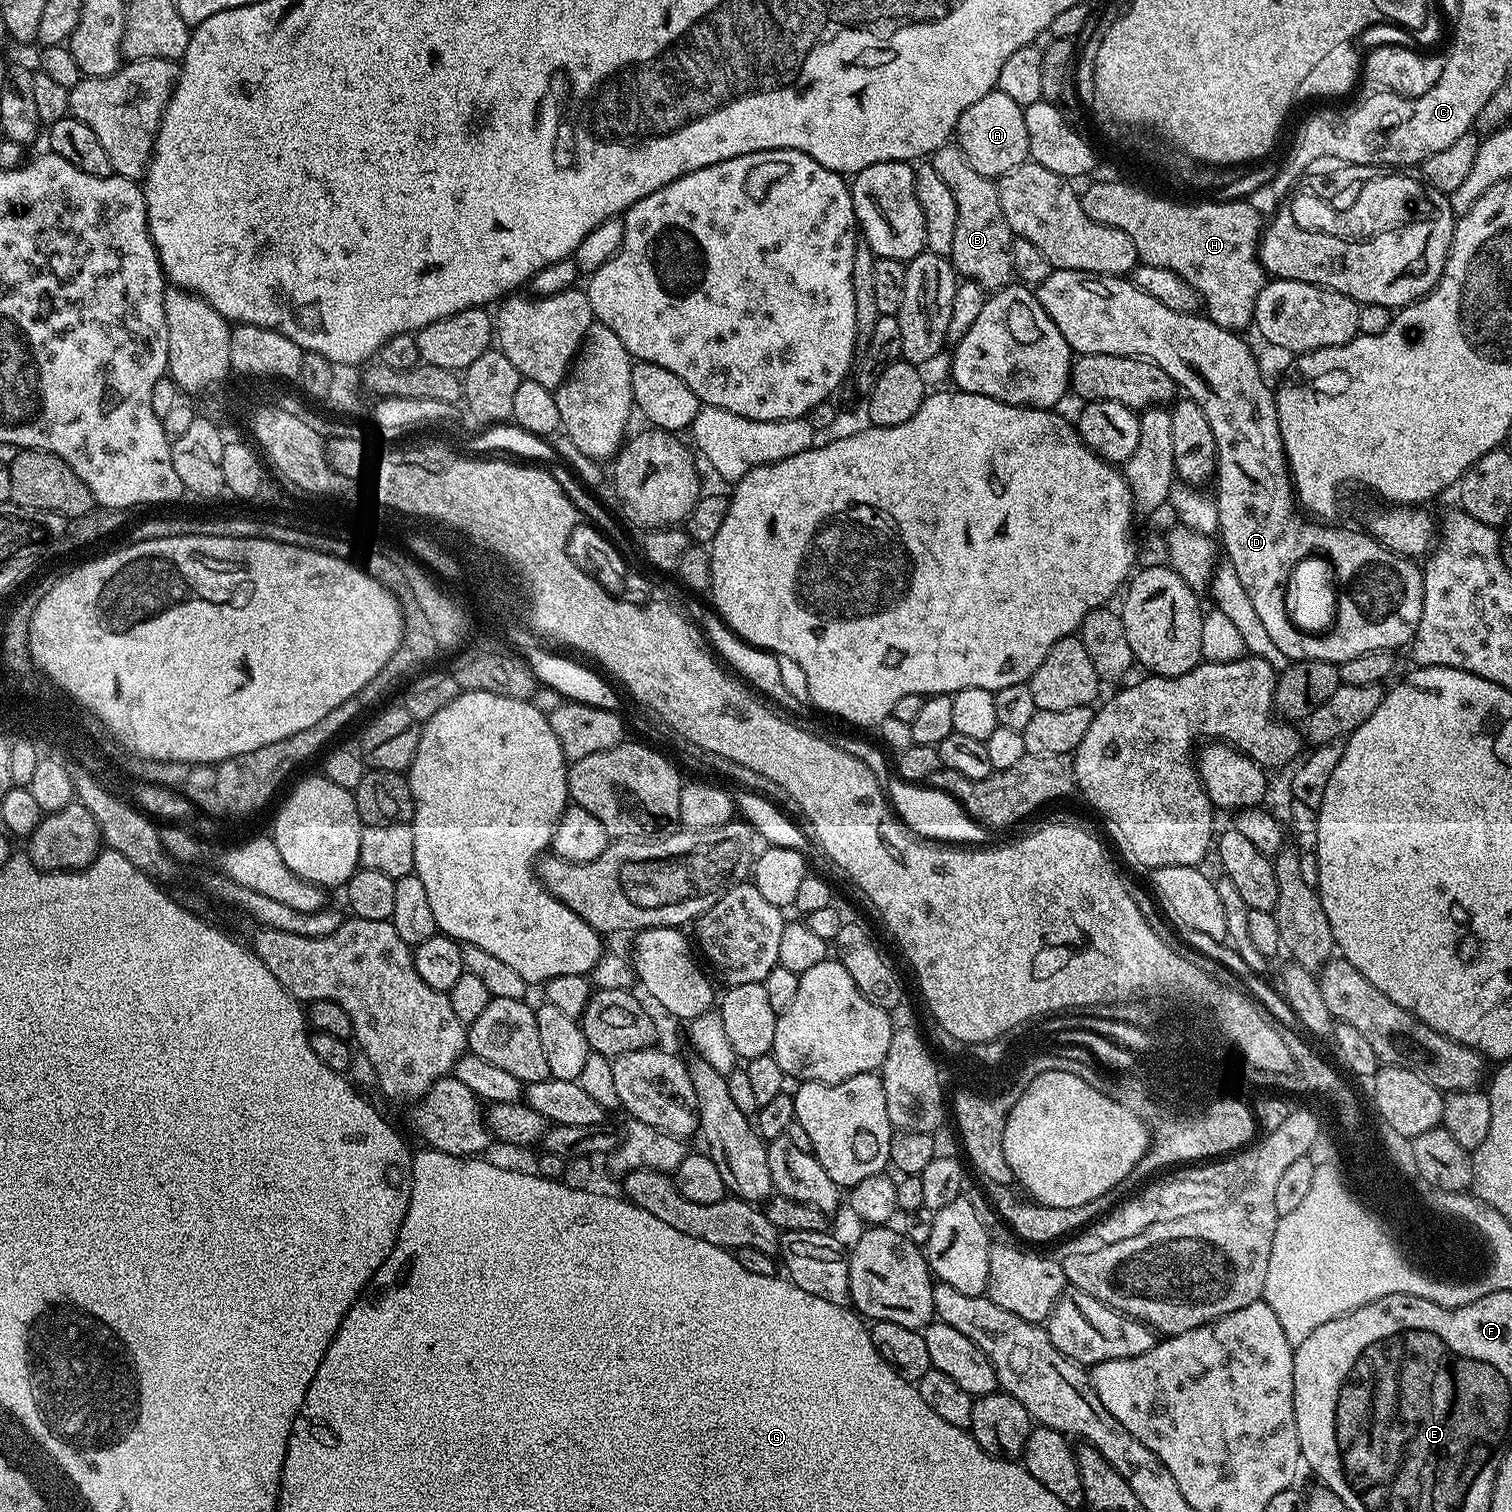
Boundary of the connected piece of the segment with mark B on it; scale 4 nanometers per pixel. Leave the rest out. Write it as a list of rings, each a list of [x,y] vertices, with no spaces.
[[[949,142],[932,153],[930,163],[938,170],[938,178],[950,186],[950,194],[954,194],[954,202],[958,206],[958,226],[954,229],[954,246],[952,247],[952,267],[961,277],[975,280],[985,290],[999,290],[1009,283],[1012,270],[1012,241],[1014,239],[1010,226],[1006,222],[1006,214],[1002,212],[1002,202],[998,198],[997,181],[991,176],[978,174],[970,162],[962,154],[955,143]]]

